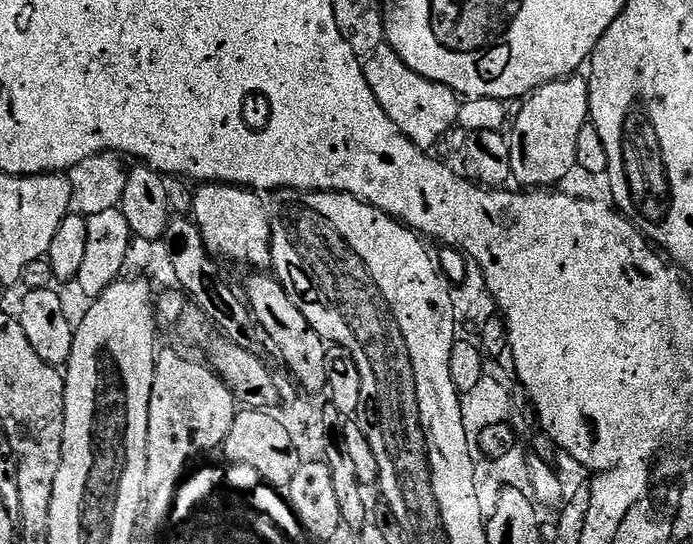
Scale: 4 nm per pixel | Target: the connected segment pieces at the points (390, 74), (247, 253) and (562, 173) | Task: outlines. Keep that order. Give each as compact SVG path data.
M381 46L367 53L363 66L364 77L374 90L382 110L386 110L398 130L406 134L406 138L413 140L419 148L432 150L459 121L462 100L457 92L410 70L410 66L406 66L406 62L402 62L400 55L392 48Z
M204 182L194 193L191 215L200 227L209 252L217 257L237 260L240 264L253 264L252 268L256 270L267 269L273 263L272 217L269 209L264 209L259 191L239 184Z
M580 74L565 76L562 80L551 80L531 93L520 106L520 113L517 116L515 113L514 124L516 120L516 132L524 137L512 158L515 179L524 183L521 185L531 186L536 190L559 185L556 183L566 179L572 168L577 167L578 134L590 120L588 81Z

